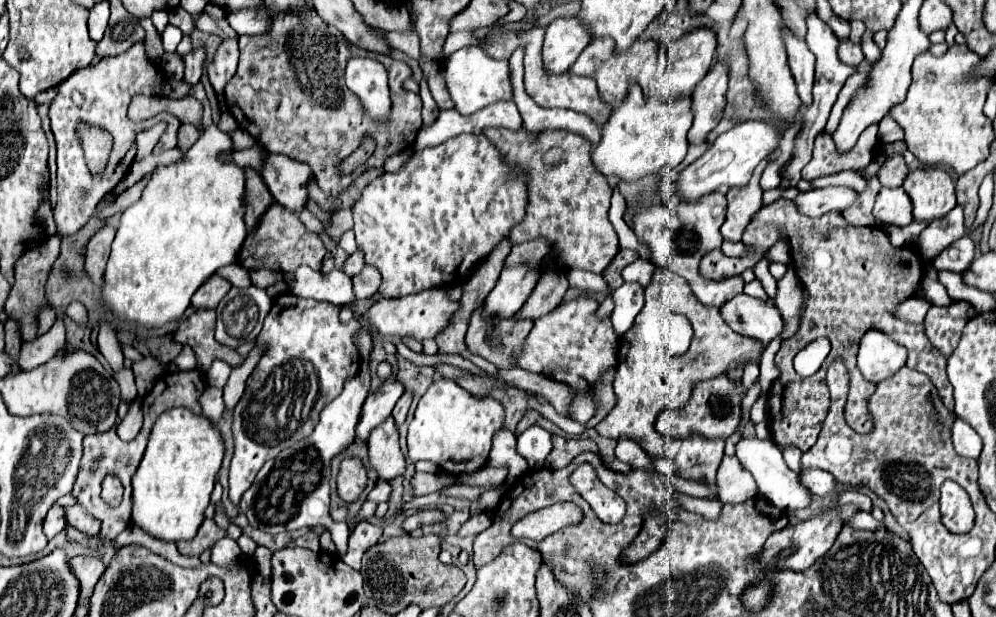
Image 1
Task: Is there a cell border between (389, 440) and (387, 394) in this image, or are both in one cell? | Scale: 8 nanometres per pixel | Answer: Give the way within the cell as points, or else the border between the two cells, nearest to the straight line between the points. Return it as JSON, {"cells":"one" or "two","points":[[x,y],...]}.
{"cells":"two","points":[[367,443],[369,441],[371,432],[375,428],[377,428],[377,426],[380,426],[383,422],[385,422],[387,418],[391,417]]}

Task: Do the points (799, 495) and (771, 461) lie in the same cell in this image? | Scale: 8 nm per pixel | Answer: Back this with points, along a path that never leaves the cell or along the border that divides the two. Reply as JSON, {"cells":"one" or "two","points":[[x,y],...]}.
{"cells":"one","points":[[779,481]]}

